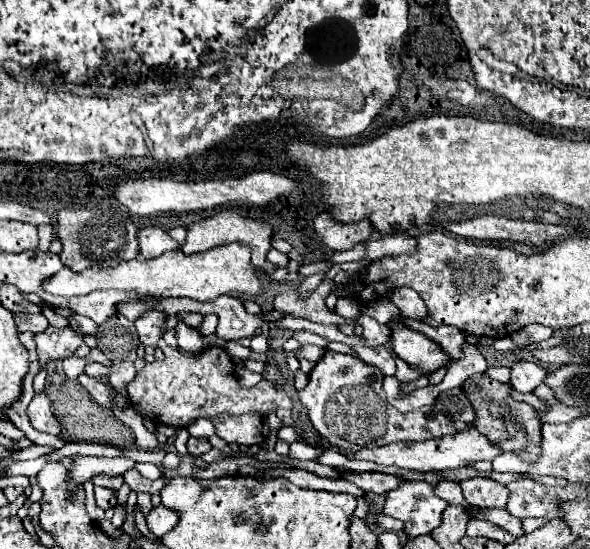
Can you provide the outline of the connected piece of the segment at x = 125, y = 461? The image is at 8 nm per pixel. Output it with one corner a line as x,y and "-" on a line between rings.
75,456
75,464
69,470
73,482
71,486
85,484
95,474
121,474
133,468
131,458
95,458
95,456

